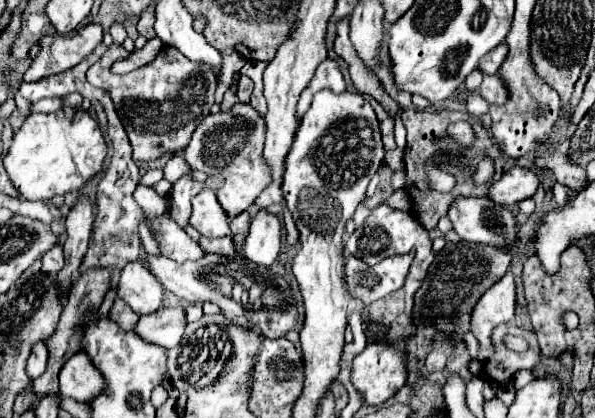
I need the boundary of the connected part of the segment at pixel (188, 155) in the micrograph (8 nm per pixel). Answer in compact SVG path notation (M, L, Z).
M238 102L228 112L220 110L216 114L208 114L198 124L188 146L184 148L184 160L194 170L224 176L224 186L218 188L216 196L230 218L244 212L272 180L272 170L262 156L264 132L266 132L264 116L256 112L252 104Z

